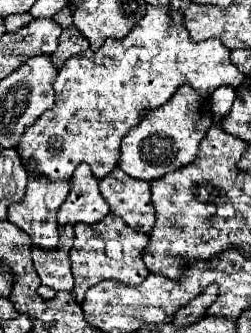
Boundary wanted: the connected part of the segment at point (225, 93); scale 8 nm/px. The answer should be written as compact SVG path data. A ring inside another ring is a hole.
M221 86L217 88L213 94L211 94L211 100L209 100L209 108L215 116L225 116L229 112L229 108L233 106L233 100L235 100L235 90L231 86Z

